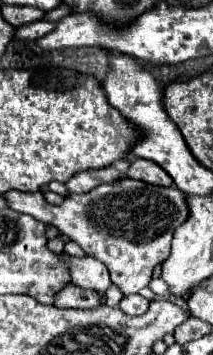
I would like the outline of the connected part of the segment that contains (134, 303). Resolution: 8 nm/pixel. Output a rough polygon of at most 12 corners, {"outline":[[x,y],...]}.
{"outline":[[138,294],[128,296],[128,314],[142,316],[148,300]]}

